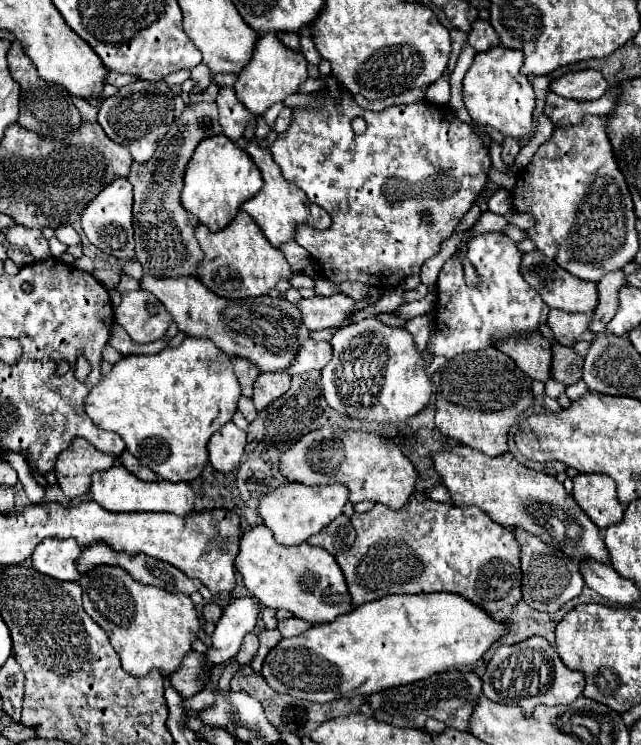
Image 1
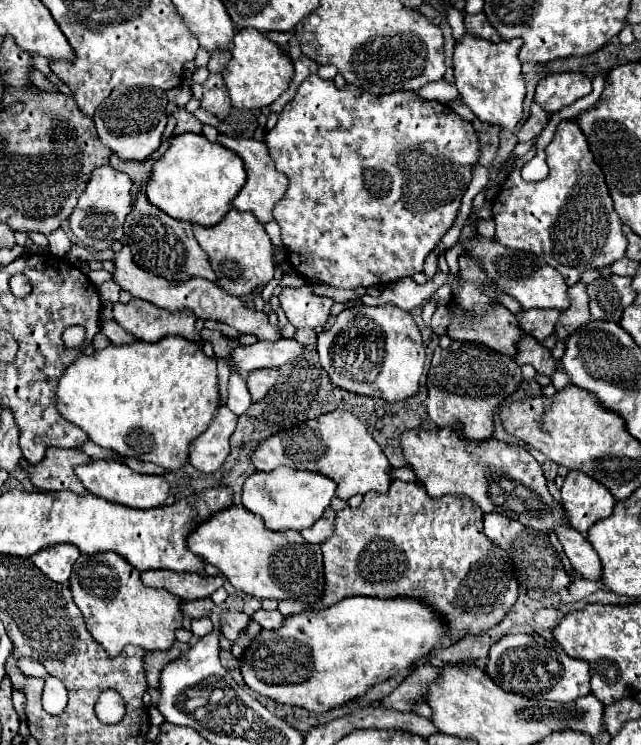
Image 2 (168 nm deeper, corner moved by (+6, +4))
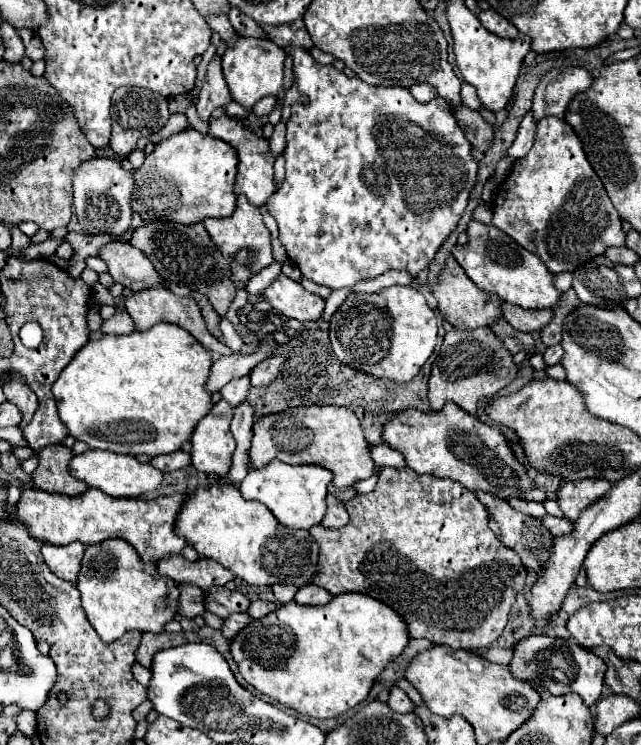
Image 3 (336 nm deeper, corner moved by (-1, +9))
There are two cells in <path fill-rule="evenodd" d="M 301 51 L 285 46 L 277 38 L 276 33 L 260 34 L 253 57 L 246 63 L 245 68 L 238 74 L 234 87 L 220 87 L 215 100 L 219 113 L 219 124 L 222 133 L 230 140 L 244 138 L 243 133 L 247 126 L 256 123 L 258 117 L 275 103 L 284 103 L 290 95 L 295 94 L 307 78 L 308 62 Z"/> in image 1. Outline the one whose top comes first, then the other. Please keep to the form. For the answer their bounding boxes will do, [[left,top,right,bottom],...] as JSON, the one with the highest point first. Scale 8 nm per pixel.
[[234,32,308,117],[215,87,258,141]]

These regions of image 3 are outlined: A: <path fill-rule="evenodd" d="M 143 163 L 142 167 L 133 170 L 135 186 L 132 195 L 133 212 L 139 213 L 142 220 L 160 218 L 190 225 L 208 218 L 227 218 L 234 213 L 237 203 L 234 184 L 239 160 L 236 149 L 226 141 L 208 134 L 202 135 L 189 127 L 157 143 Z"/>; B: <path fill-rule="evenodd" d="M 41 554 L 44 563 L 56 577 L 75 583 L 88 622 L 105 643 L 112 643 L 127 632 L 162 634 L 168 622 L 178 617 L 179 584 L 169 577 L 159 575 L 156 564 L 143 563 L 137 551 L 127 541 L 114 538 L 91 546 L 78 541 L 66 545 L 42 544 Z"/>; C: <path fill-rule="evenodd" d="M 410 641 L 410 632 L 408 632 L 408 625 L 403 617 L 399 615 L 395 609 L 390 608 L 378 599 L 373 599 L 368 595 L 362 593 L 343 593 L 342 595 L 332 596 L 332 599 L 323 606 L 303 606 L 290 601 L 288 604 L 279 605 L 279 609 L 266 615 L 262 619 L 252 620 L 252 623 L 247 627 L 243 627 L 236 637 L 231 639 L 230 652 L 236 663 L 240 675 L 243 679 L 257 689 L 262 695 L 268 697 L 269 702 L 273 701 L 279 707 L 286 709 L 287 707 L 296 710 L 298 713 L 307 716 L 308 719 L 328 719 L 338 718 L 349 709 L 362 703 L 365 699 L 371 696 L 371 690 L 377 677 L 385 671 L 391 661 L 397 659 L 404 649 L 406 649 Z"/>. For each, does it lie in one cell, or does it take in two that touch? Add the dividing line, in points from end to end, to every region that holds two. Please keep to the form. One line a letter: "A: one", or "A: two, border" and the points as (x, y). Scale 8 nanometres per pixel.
A: one
B: two, border (86, 546), (80, 564), (75, 582)
C: one

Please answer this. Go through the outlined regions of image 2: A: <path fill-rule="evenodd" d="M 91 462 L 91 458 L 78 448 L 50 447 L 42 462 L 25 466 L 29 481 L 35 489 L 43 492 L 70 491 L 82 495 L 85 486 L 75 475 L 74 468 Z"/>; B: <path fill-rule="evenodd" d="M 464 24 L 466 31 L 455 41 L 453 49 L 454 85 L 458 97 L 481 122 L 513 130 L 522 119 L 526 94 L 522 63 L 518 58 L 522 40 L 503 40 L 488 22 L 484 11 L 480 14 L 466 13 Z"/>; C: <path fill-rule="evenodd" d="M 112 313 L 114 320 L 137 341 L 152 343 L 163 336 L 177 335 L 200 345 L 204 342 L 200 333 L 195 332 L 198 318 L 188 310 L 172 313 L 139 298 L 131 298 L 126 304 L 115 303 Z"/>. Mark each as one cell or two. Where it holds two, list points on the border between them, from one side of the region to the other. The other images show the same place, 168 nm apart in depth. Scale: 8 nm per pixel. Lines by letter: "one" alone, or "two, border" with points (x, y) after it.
A: one
B: two, border (466, 31), (494, 42), (501, 39)
C: one

